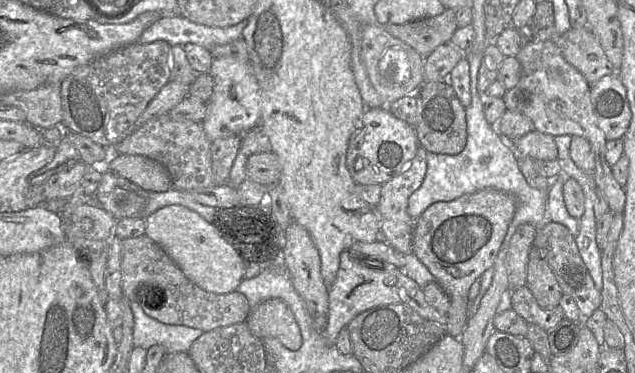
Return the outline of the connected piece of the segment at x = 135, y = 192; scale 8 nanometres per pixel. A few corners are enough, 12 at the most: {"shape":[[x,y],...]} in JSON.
{"shape":[[103,168],[96,200],[116,220],[141,218],[149,192]]}

